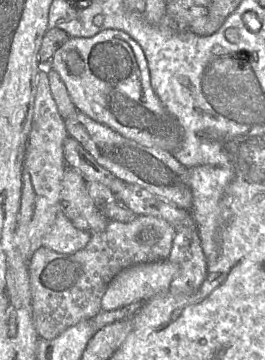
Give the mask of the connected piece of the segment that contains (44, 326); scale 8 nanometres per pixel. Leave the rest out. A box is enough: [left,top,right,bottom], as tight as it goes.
[28,215,175,339]

